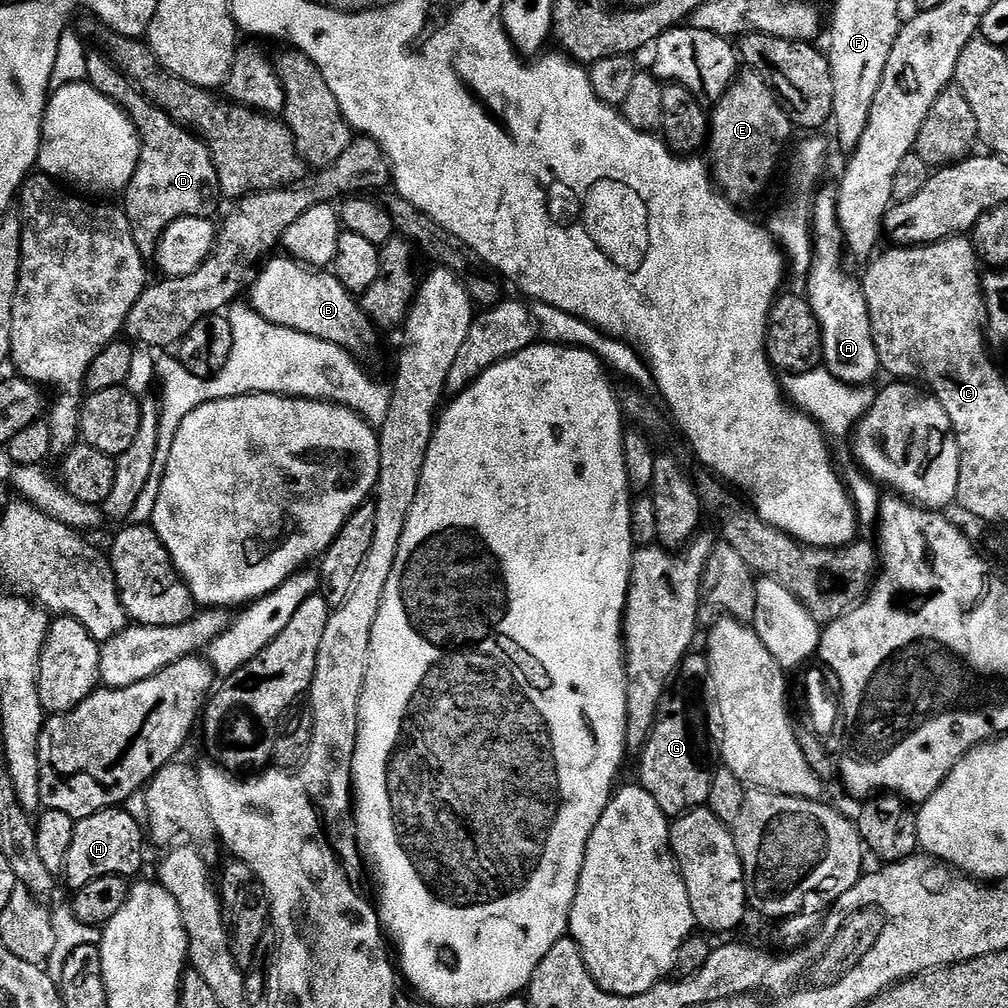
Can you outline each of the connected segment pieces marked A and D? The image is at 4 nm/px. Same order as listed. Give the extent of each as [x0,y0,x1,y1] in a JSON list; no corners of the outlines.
[[806,188,881,386],[86,50,222,254]]

